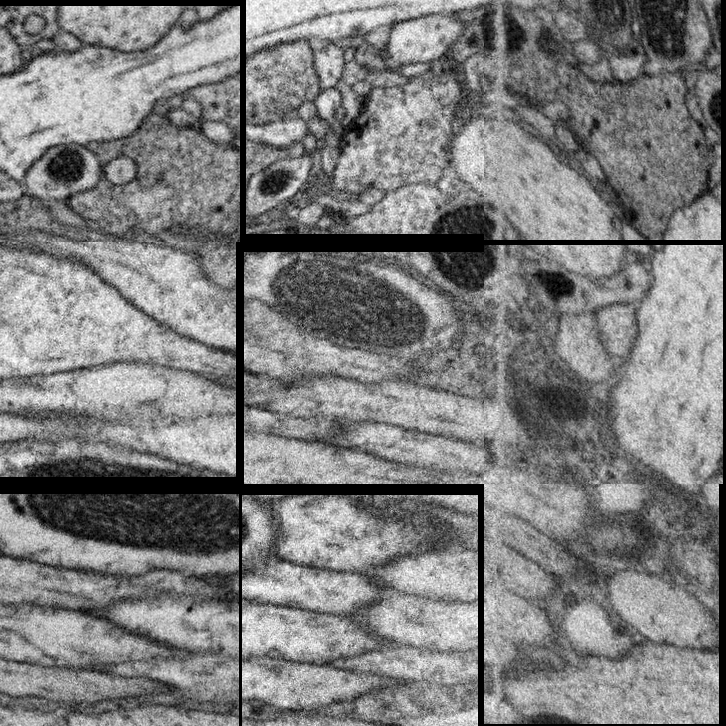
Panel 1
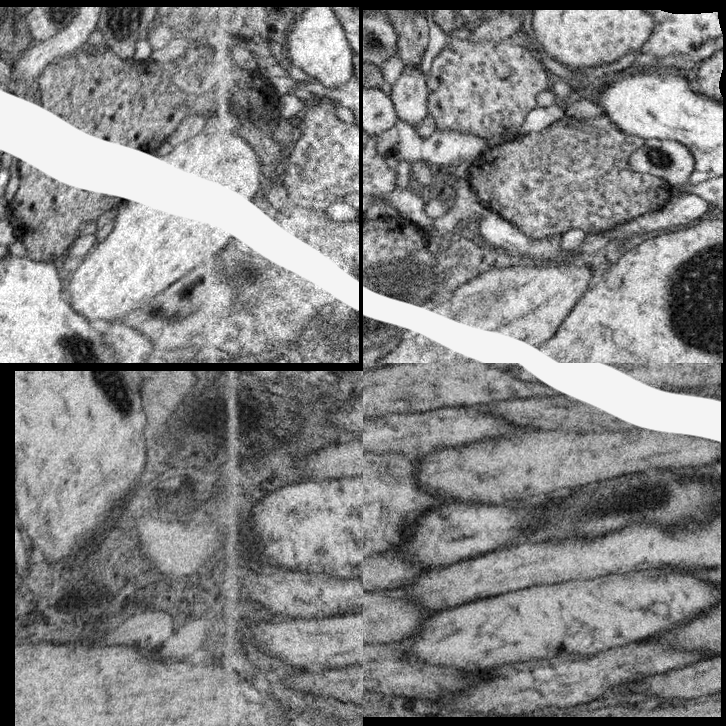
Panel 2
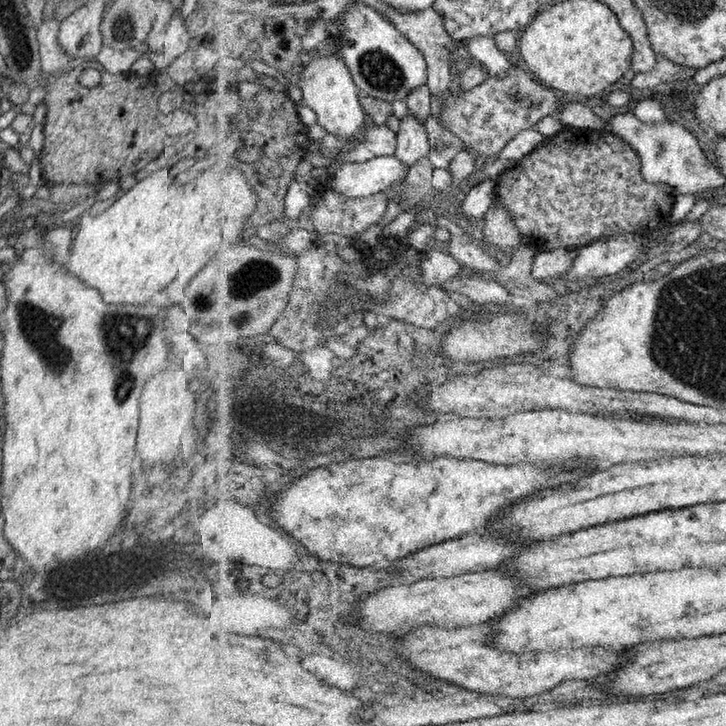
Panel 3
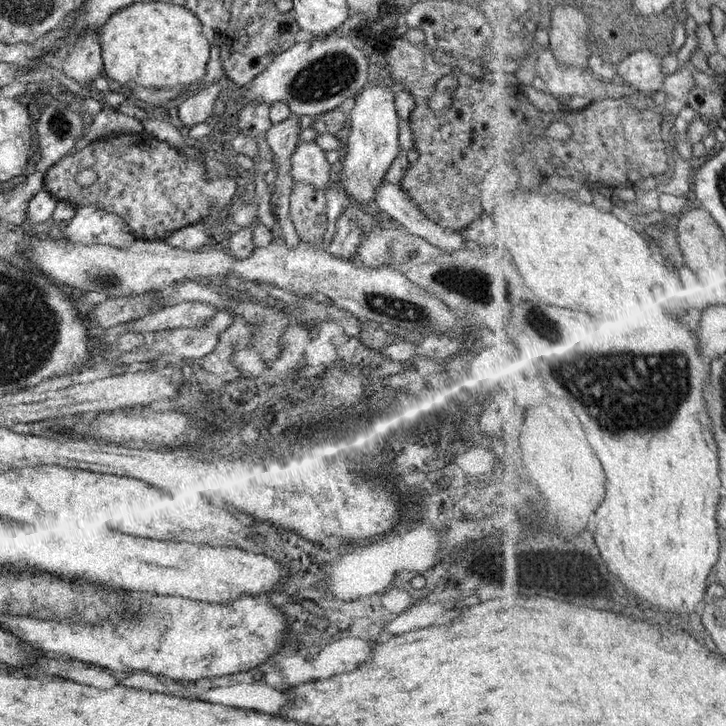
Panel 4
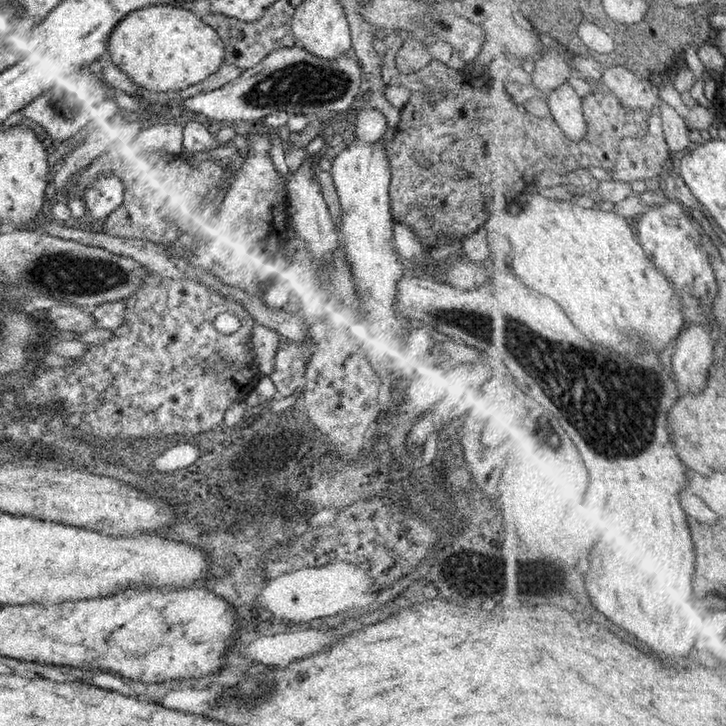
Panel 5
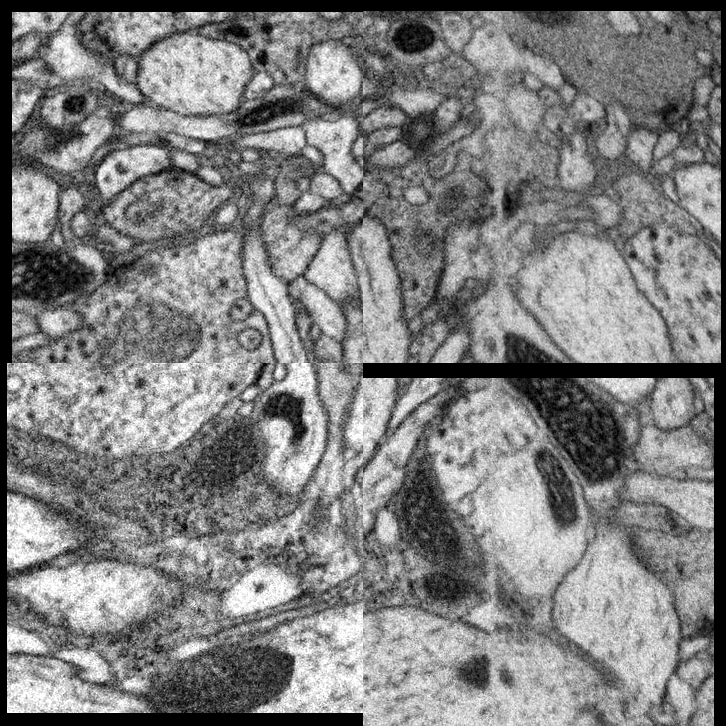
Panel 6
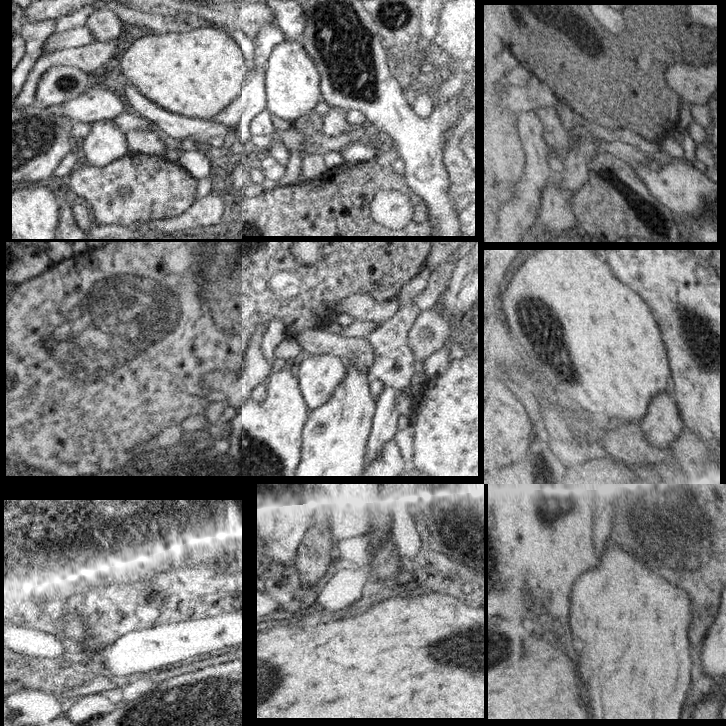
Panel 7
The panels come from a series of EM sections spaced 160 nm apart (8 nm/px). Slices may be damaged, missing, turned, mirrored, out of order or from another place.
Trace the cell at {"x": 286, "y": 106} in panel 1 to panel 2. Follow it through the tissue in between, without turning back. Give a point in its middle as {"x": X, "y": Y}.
{"x": 484, "y": 88}

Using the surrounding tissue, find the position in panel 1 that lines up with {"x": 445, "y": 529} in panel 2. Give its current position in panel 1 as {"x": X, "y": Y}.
{"x": 258, "y": 525}

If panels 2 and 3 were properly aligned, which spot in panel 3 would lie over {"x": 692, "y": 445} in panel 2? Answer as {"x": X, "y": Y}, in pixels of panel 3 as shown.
{"x": 706, "y": 449}

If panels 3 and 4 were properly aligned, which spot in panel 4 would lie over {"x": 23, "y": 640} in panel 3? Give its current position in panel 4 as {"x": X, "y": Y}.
{"x": 705, "y": 648}

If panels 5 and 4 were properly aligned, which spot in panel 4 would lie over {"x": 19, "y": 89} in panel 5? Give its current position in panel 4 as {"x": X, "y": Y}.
{"x": 7, "y": 86}

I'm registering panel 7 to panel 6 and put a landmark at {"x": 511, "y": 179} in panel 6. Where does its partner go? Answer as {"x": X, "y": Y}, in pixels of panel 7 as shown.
{"x": 500, "y": 175}

